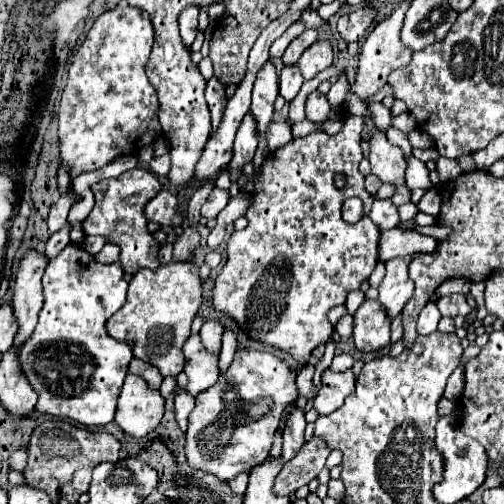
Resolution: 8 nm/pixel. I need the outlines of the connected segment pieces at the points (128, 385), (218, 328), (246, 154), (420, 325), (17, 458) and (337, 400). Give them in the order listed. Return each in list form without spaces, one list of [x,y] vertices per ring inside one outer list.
[[[127,376],[119,396],[115,424],[125,434],[143,438],[159,426],[163,418],[163,406],[165,400],[161,398],[159,390],[147,390],[143,378]]]
[[[206,321],[199,331],[199,335],[205,348],[213,353],[219,354],[222,346],[222,335],[224,328],[219,321]]]
[[[247,114],[243,118],[239,130],[237,130],[237,136],[235,136],[235,154],[233,154],[233,160],[227,166],[227,170],[235,174],[245,164],[249,164],[253,154],[255,154],[255,146],[257,146],[257,124],[255,124],[255,118],[251,114]]]
[[[429,302],[421,314],[419,314],[419,320],[417,320],[417,332],[419,334],[431,334],[437,330],[437,324],[441,320],[441,314],[437,310],[437,306],[433,302]]]
[[[19,449],[10,456],[9,463],[12,469],[23,473],[27,466],[28,454],[26,449]]]
[[[327,368],[321,378],[321,390],[315,398],[315,410],[319,414],[331,414],[333,410],[341,408],[345,398],[355,390],[355,376],[353,370],[333,372]]]

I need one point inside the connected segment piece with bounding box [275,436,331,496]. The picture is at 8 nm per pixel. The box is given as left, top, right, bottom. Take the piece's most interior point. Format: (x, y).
(310, 461)

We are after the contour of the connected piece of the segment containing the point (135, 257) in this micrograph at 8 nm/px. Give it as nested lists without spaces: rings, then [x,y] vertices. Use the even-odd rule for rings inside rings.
[[[133,168],[133,170],[123,172],[119,178],[101,180],[101,182],[93,184],[91,192],[95,196],[95,206],[93,206],[91,214],[83,222],[85,236],[95,234],[95,236],[103,236],[107,242],[117,244],[121,248],[119,264],[129,274],[135,274],[137,268],[157,270],[161,266],[161,262],[157,260],[159,242],[147,230],[145,204],[161,192],[159,178],[153,172],[149,172],[149,170]],[[121,226],[125,226],[125,230]]]

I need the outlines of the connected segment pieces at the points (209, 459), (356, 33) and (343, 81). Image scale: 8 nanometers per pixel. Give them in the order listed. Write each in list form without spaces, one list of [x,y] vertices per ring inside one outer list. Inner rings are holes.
[[[237,348],[227,372],[219,374],[215,386],[203,390],[195,398],[195,408],[189,414],[189,426],[185,432],[187,464],[195,470],[217,476],[221,482],[231,482],[237,474],[249,472],[253,466],[263,462],[263,458],[269,456],[269,450],[273,446],[273,434],[279,426],[281,414],[287,404],[297,400],[297,396],[299,390],[295,386],[295,372],[283,360],[279,360],[271,352]]]
[[[371,8],[353,10],[351,14],[341,16],[337,22],[337,30],[339,30],[341,40],[347,44],[359,42],[365,36],[365,32],[369,30],[373,18],[375,18],[375,10],[371,10]]]
[[[341,72],[339,80],[337,80],[337,82],[331,86],[331,90],[329,90],[329,94],[327,94],[327,98],[329,98],[329,104],[331,104],[333,108],[341,106],[341,104],[345,102],[347,90],[349,90],[349,80],[347,80],[347,74],[345,74],[345,72]]]

